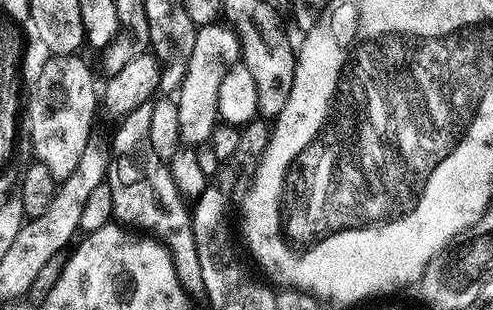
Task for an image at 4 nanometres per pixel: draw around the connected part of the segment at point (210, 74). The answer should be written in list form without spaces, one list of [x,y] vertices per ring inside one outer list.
[[[221,23],[203,25],[195,35],[195,47],[191,47],[191,59],[187,63],[185,77],[177,93],[179,131],[182,144],[196,147],[212,138],[217,127],[217,103],[219,83],[226,69],[241,56],[241,45],[232,29]]]

